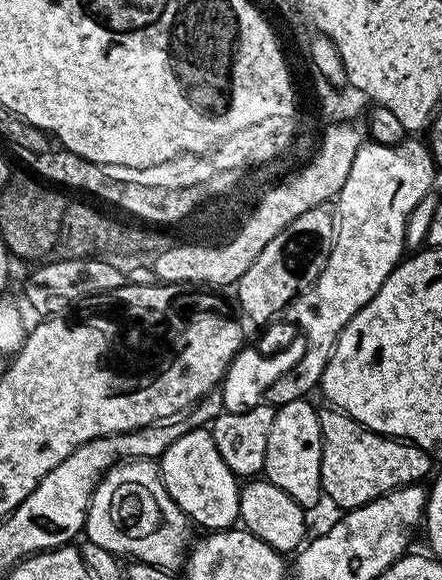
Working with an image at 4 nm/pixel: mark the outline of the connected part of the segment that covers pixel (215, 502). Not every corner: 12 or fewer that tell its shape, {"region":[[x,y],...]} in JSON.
{"region":[[192,427],[159,458],[167,493],[203,530],[240,518],[238,479],[212,432]]}

